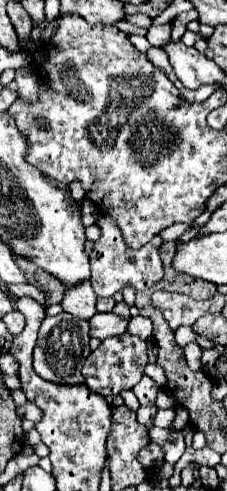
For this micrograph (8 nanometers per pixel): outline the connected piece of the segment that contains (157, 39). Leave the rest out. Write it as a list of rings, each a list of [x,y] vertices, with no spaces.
[[[169,24],[151,25],[148,28],[146,38],[152,47],[163,48],[171,38],[171,28]]]

